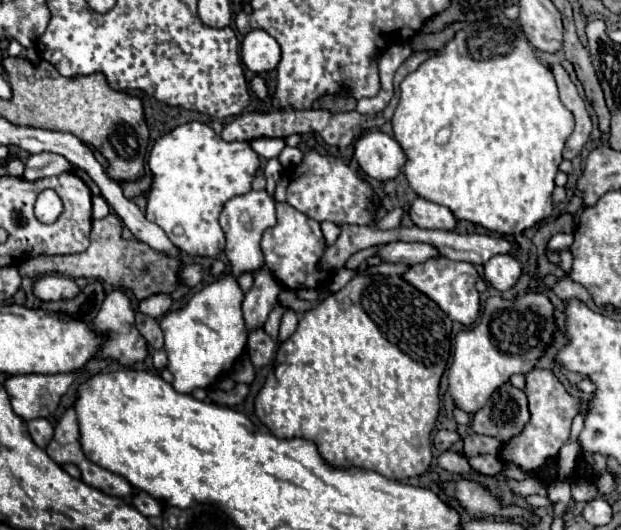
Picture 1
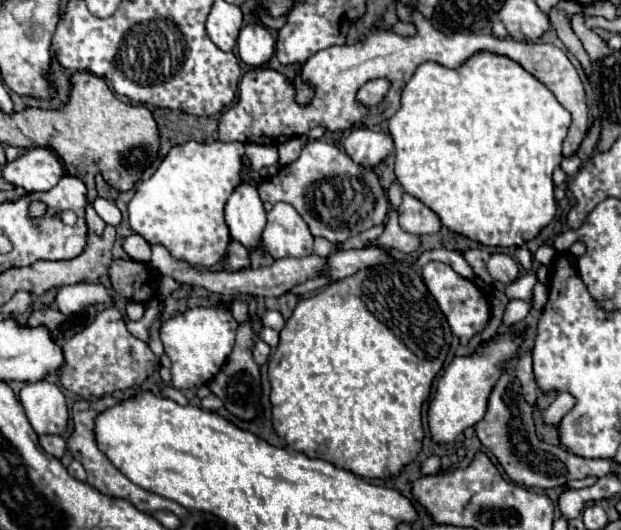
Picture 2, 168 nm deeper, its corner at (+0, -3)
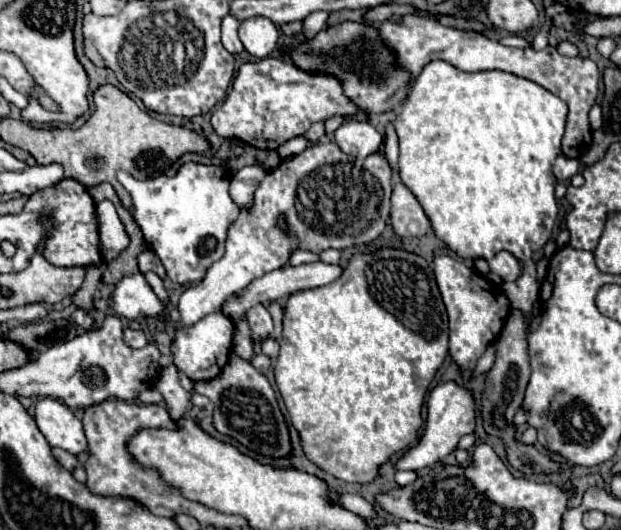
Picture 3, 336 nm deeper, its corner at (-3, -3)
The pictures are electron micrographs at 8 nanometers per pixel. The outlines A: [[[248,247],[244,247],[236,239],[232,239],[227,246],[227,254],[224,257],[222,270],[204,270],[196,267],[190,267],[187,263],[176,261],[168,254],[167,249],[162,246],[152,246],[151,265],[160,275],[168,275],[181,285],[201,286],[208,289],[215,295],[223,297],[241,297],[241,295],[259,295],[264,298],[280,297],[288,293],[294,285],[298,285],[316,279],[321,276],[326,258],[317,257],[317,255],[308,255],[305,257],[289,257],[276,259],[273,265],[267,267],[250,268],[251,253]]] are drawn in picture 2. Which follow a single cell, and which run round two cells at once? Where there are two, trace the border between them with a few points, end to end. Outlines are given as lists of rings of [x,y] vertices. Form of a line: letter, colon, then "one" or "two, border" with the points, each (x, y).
A: two, border (249, 268), (242, 268), (234, 272), (222, 270)

